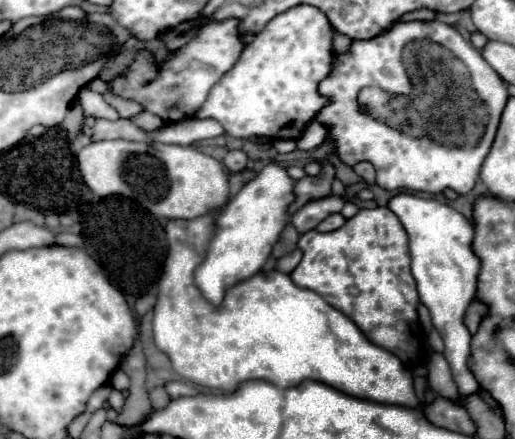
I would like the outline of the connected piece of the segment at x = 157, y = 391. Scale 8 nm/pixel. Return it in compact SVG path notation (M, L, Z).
M163 386L153 388L153 390L149 392L149 398L151 398L151 404L153 404L155 408L163 408L163 406L167 406L167 402L171 400L171 398L169 398L169 394L165 392L165 388L163 388Z

